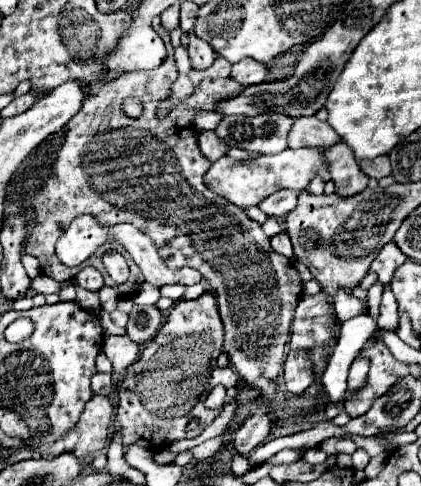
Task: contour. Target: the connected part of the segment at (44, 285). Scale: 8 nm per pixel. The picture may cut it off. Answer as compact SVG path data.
M38 274L34 280L32 280L32 292L38 292L38 294L58 294L62 288L62 282L56 282L54 278L46 276L46 274Z

